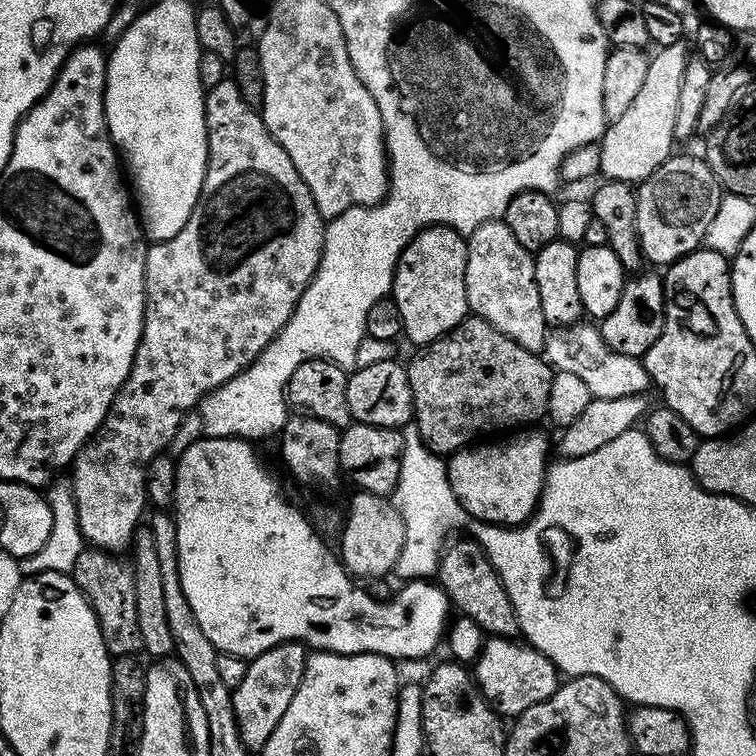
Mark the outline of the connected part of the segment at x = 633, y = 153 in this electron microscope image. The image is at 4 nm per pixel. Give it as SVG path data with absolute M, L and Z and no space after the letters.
M677 42L666 46L655 53L657 56L653 55L649 59L646 80L642 82L642 88L638 90L630 106L626 106L626 110L622 110L622 114L607 125L609 128L605 132L603 129L598 140L600 150L598 172L604 180L621 180L635 185L650 174L654 174L656 167L673 155L678 90L688 61L682 45L683 43Z

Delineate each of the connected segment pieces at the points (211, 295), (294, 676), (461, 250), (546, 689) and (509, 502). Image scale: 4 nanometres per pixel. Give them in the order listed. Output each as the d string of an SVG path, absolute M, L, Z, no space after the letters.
M225 78L218 82L218 86L207 89L204 98L204 117L208 127L208 169L202 182L202 190L186 226L174 234L169 240L155 241L149 247L146 254L146 270L144 271L144 329L142 338L138 342L138 350L134 354L134 362L126 382L121 386L120 392L114 398L114 402L108 411L108 417L104 419L104 429L85 447L82 455L75 461L76 480L74 479L74 491L76 493L76 505L78 506L78 526L85 541L93 548L100 548L109 554L124 554L129 551L132 543L132 535L137 528L141 527L140 515L144 512L144 504L149 503L148 482L150 469L161 456L169 451L172 439L180 432L188 411L195 409L203 397L209 396L215 388L221 388L230 378L238 375L242 369L250 367L260 353L266 350L268 343L280 333L290 322L302 294L308 283L316 277L318 262L322 258L324 249L324 230L326 227L325 217L320 215L318 206L314 206L314 198L302 182L298 170L294 170L294 162L290 162L290 154L278 146L278 142L268 133L268 127L264 124L263 115L257 109L246 106L242 94L238 90L236 81Z
M289 642L251 657L246 678L242 678L239 686L232 689L238 730L242 734L242 742L248 747L249 753L263 753L270 734L274 734L274 726L282 722L282 714L286 714L294 694L298 694L298 686L304 677L304 664L308 661L309 655L309 649L305 645Z
M433 224L416 233L416 236L402 250L396 263L396 273L392 279L390 298L402 313L403 335L409 336L416 346L423 346L444 336L454 326L462 323L470 309L466 298L466 258L468 242L461 233L447 228L445 224Z
M488 636L483 641L480 655L474 661L474 675L481 694L504 718L515 718L530 710L530 706L546 702L562 683L560 669L546 658L546 654L527 642L506 636Z
M536 430L513 435L516 437L509 444L480 442L451 457L450 476L454 481L456 496L469 517L476 516L472 518L483 518L487 523L505 526L531 520L544 493L550 469L548 440L542 433L532 431Z

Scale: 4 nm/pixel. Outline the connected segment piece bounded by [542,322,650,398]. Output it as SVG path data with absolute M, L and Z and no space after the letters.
M581 322L566 328L556 328L545 340L542 355L553 369L578 374L578 378L590 386L593 398L638 396L647 393L647 388L650 388L643 359L610 350L595 323Z

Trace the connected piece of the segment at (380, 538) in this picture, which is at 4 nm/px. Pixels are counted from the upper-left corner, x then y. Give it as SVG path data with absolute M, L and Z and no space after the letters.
M363 490L356 494L338 533L338 559L353 577L364 576L365 581L387 577L395 569L398 554L402 554L402 542L406 542L406 526L402 522L402 514L387 496Z

